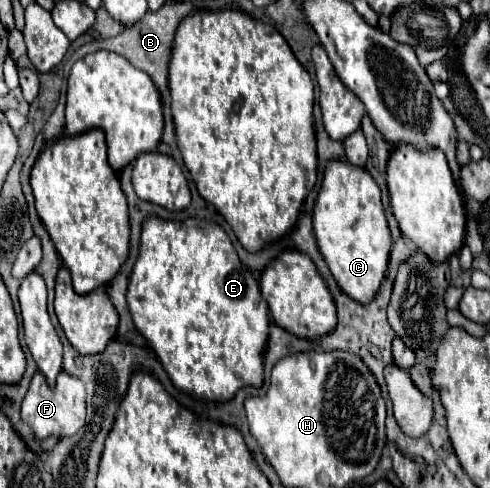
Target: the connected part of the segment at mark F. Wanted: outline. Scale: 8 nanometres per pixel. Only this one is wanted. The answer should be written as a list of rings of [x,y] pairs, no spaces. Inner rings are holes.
[[[63,370],[61,376],[57,376],[55,388],[51,388],[45,382],[45,376],[41,372],[35,372],[29,392],[23,398],[21,418],[23,418],[23,422],[27,422],[31,426],[31,430],[35,432],[35,436],[39,440],[43,440],[51,434],[57,438],[73,436],[79,428],[85,426],[85,384],[79,378],[73,378],[71,374],[67,374]]]

